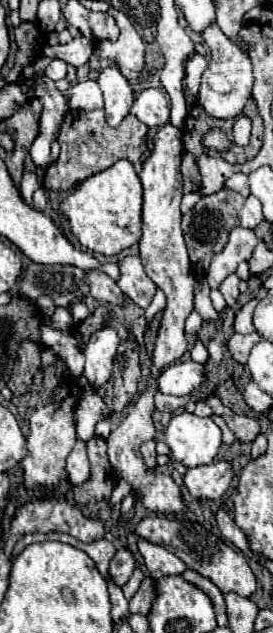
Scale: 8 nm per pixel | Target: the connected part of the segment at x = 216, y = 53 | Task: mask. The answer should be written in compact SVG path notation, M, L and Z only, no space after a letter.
M216 21L202 31L202 39L210 47L212 59L210 59L206 71L202 73L198 103L204 107L204 111L208 115L212 115L216 119L232 119L232 117L242 113L242 109L244 109L244 105L246 105L246 101L252 93L252 63L250 63L250 57L220 31Z

